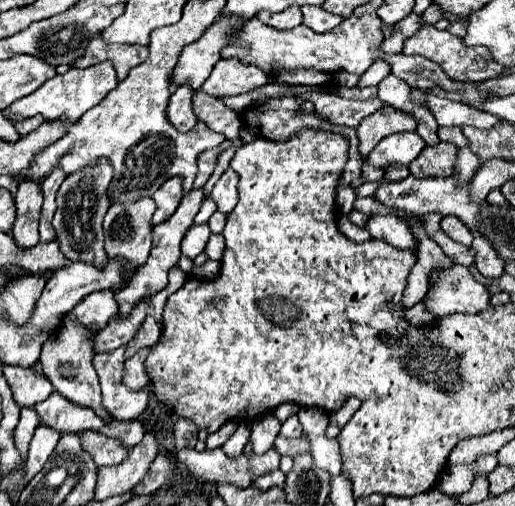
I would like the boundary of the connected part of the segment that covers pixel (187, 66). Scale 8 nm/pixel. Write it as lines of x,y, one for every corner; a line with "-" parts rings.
230,16
230,18
220,18
218,22
214,22
196,42
188,44
182,54
180,60
176,64
176,72
172,76
172,84
174,86
184,86
188,84
192,90
198,90
202,86
202,82
210,76
214,64
220,60
220,50
228,44
228,32
238,30
240,24
244,24
244,20

